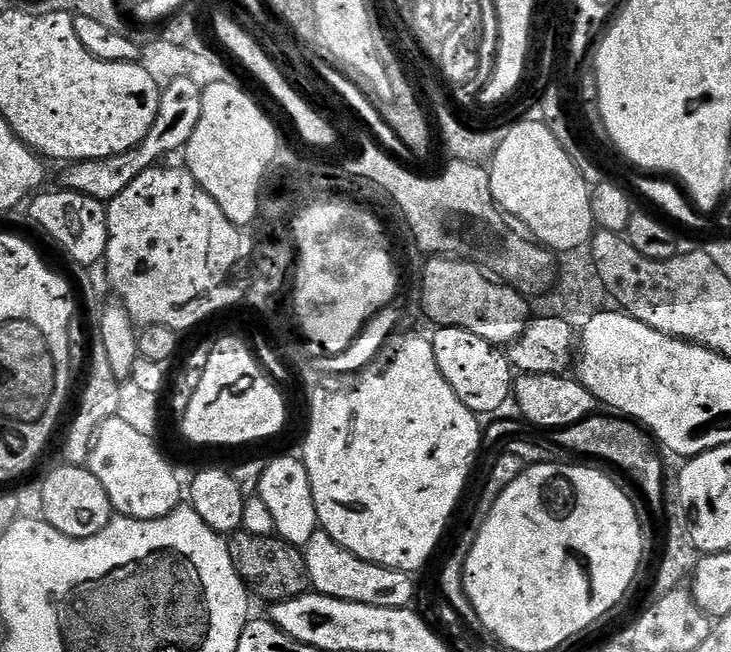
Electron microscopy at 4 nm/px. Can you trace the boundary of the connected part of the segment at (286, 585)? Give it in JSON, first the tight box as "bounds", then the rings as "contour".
{"bounds":[228,530,311,604],"contour":[[[241,530],[229,537],[228,549],[235,570],[243,578],[244,584],[248,585],[255,597],[257,595],[268,604],[292,600],[304,595],[311,587],[303,551],[274,534],[262,536]]]}

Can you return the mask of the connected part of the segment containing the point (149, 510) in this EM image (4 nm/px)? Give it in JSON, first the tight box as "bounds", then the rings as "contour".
{"bounds":[86,415,182,520],"contour":[[[117,415],[102,422],[96,432],[86,467],[98,482],[102,482],[102,490],[106,490],[113,509],[119,515],[153,520],[181,507],[182,482],[176,477],[176,468],[168,465],[167,458],[156,449],[154,441],[152,436],[134,430],[134,426],[122,422]]]}

